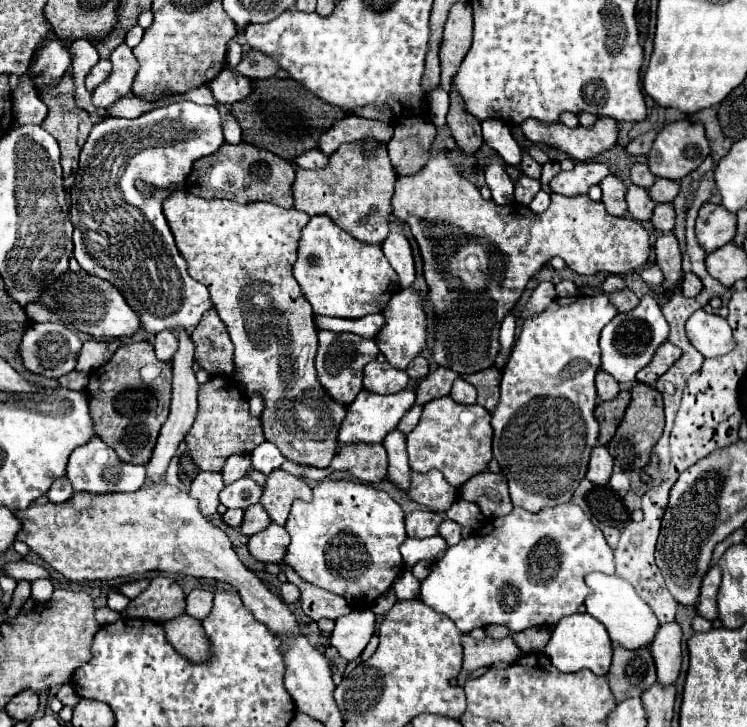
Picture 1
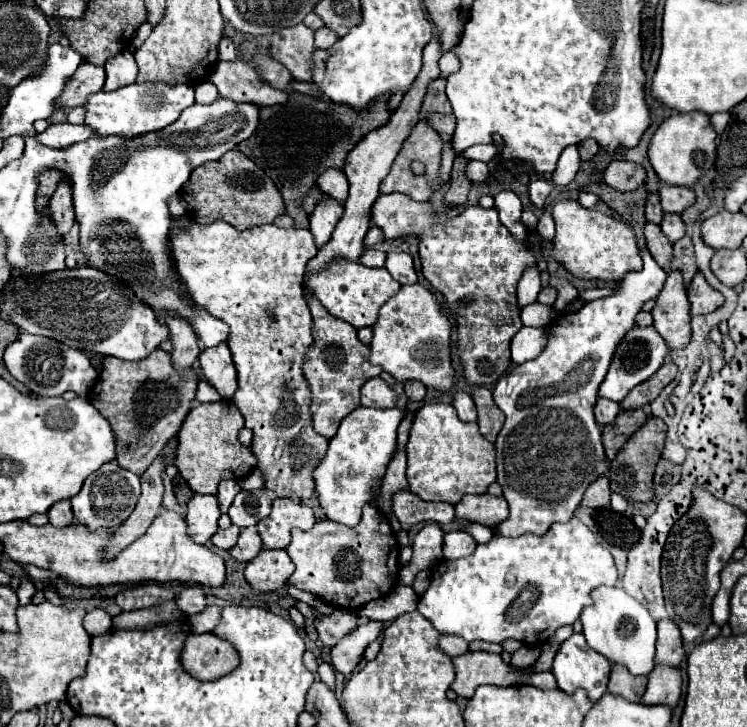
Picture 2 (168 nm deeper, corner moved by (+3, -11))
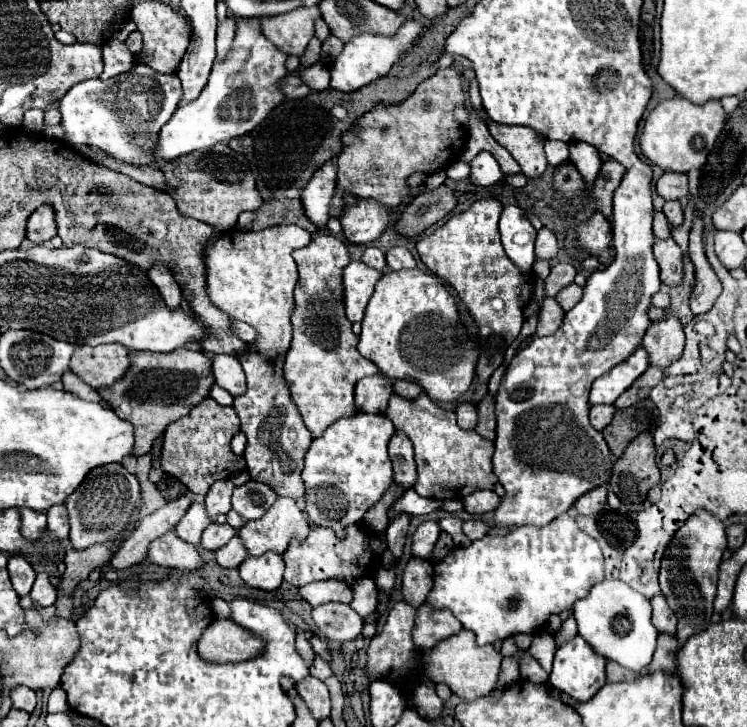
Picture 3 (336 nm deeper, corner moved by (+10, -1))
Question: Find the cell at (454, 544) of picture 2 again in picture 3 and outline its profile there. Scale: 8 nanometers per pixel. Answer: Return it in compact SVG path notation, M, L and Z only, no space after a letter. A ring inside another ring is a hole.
M470 519L470 521L464 521L462 529L464 529L464 533L466 533L472 541L476 541L476 539L484 537L484 535L490 531L490 525L488 525L488 523L484 523L484 521Z

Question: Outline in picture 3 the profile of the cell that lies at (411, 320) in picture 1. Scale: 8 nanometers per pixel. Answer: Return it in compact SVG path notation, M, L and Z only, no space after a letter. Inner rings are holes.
M400 269L382 275L366 307L358 351L390 379L408 379L418 383L436 403L456 403L460 395L470 389L480 353L478 343L470 337L460 319L454 295L442 285L440 277L428 275L420 269Z

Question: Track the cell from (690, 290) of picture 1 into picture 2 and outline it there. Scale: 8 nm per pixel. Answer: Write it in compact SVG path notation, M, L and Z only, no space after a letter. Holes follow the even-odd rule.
M697 273L693 277L693 281L687 289L687 297L691 303L691 315L705 315L709 311L715 311L723 301L723 295L719 291L715 291L713 287L709 287L701 273Z

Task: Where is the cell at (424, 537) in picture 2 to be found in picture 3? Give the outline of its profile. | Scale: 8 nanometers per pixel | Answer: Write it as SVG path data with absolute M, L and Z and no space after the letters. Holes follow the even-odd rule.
M426 521L422 523L414 537L412 537L412 553L416 557L422 557L422 559L430 559L432 557L432 549L438 541L438 535L440 535L440 525L436 521Z

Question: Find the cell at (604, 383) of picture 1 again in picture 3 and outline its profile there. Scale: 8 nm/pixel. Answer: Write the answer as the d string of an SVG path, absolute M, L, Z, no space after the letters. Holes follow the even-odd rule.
M594 405L590 409L590 423L594 429L602 431L606 425L610 425L612 417L614 417L614 405Z

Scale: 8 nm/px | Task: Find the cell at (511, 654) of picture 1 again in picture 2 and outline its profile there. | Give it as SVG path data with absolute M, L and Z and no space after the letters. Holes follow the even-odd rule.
M441 635L439 647L441 647L447 655L451 655L451 657L459 657L459 655L465 655L465 653L467 653L467 643L465 643L465 639L455 637L455 635Z

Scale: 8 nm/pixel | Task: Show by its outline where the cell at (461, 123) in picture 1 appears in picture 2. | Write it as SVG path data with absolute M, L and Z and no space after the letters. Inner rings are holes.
M461 153L455 155L455 163L453 163L453 171L451 171L451 181L449 181L449 191L445 195L445 203L447 205L461 205L467 199L467 193L471 189L471 181L465 175L467 163L469 161Z

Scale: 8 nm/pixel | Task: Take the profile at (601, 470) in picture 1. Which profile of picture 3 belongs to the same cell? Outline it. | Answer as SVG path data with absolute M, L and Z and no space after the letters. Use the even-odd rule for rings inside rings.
M600 485L598 489L592 489L584 497L576 501L576 511L580 515L596 515L606 507L606 485Z

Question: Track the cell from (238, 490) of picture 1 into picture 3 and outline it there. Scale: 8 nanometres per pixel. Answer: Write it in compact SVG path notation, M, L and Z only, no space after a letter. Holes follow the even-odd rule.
M248 481L242 487L234 489L232 495L232 509L240 513L246 521L260 519L264 513L274 505L278 495L264 483L258 481Z

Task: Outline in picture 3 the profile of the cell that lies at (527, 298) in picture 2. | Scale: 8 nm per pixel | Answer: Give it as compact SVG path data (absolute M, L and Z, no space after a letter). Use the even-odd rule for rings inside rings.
M504 205L500 217L500 235L506 255L518 265L518 269L530 271L534 263L536 229L520 207Z

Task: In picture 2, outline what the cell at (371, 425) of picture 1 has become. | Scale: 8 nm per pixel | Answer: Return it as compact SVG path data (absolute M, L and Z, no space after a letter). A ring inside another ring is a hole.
M357 407L339 425L337 435L329 441L329 449L321 465L315 469L315 487L325 515L347 527L355 527L361 519L361 507L371 501L373 479L385 475L387 463L397 449L397 427L405 411L399 407L373 409Z

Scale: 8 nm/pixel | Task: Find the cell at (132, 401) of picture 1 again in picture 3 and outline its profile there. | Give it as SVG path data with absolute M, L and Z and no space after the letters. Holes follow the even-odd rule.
M180 349L178 353L152 353L132 351L128 373L116 381L110 389L100 389L104 403L122 419L130 421L136 431L134 455L146 455L172 421L188 415L192 407L202 403L214 385L212 359L202 351Z

